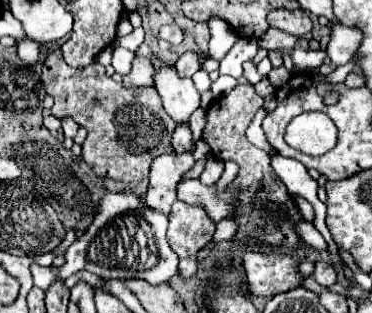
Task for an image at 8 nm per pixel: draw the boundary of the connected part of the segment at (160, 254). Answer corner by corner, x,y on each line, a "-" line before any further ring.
105,194
101,204
97,206
97,214
93,218
93,224
85,230
85,234
81,238
77,238
65,252
65,266
63,268
43,268
39,264
31,264
31,274
33,274
33,282
35,286
39,286
41,290
47,290
47,286
61,278
69,278
71,274
79,272
79,270
89,270
97,276
103,276
103,278
117,278
117,280
125,280
125,278
143,278
151,284
163,284
163,282
169,282
175,274
177,274
177,254
171,250
167,238
165,238
165,232
167,232
167,216
159,214
159,212
153,212
149,208
143,206
141,198
135,196
135,194

